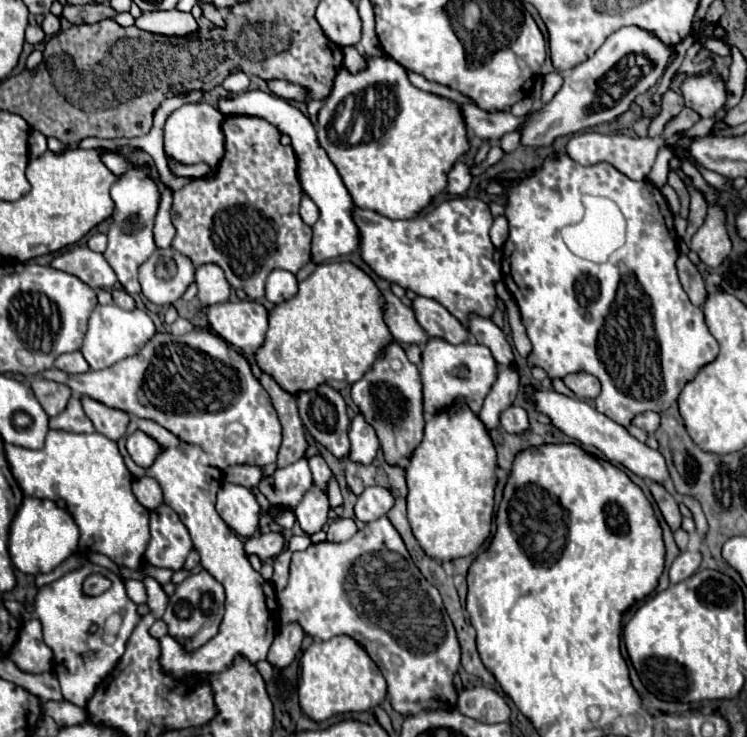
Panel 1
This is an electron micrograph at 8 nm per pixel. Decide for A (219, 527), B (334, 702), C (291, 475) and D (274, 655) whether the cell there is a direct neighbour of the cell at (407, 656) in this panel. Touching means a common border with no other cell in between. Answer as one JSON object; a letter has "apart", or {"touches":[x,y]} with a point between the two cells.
{"A":{"touches":[277,608]},"B":{"touches":[367,653]},"C":"apart","D":{"touches":[295,623]}}

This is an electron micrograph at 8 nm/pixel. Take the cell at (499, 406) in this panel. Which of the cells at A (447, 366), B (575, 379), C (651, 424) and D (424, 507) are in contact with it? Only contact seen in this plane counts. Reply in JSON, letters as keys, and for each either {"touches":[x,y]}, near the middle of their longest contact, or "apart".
{"A":{"touches":[493,384]},"B":"apart","C":"apart","D":{"touches":[482,423]}}

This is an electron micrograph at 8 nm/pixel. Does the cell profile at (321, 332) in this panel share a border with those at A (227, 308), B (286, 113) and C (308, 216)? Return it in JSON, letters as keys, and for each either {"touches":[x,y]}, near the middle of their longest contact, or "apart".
{"A":{"touches":[265,335]},"B":{"touches":[330,260]},"C":"apart"}

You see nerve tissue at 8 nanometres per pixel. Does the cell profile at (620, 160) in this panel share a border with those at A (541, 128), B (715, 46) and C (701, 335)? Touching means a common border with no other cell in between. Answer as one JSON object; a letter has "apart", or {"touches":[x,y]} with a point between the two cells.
{"A":{"touches":[583,131]},"B":"apart","C":{"touches":[606,162]}}

